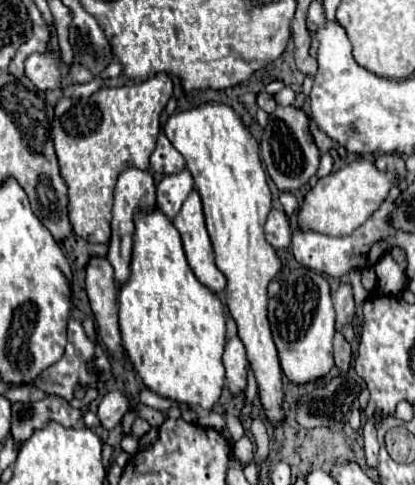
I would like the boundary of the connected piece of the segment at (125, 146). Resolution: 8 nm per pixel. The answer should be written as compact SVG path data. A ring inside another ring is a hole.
M160 72L144 82L132 82L118 88L102 88L88 98L62 98L54 108L52 122L52 142L58 154L58 164L64 182L68 184L68 212L74 232L88 240L90 244L100 244L110 240L110 220L112 220L112 200L114 186L124 172L124 168L140 168L150 170L150 154L156 148L156 140L160 134L160 116L170 100L174 90L172 78L166 72Z

